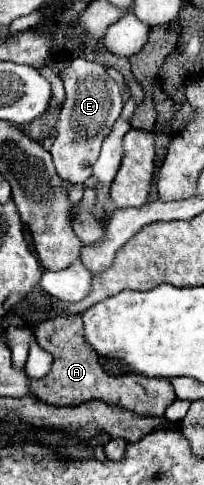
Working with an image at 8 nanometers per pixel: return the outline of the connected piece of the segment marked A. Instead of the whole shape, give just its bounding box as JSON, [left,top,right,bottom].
[32,314,176,416]

